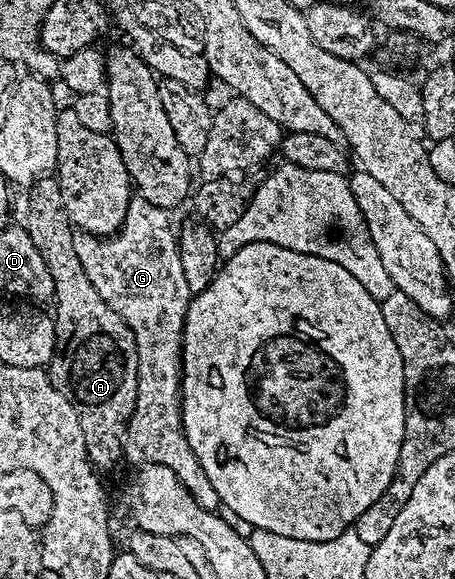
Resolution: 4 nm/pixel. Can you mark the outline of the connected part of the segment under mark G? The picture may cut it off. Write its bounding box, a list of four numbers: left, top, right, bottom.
[76,195,221,510]

